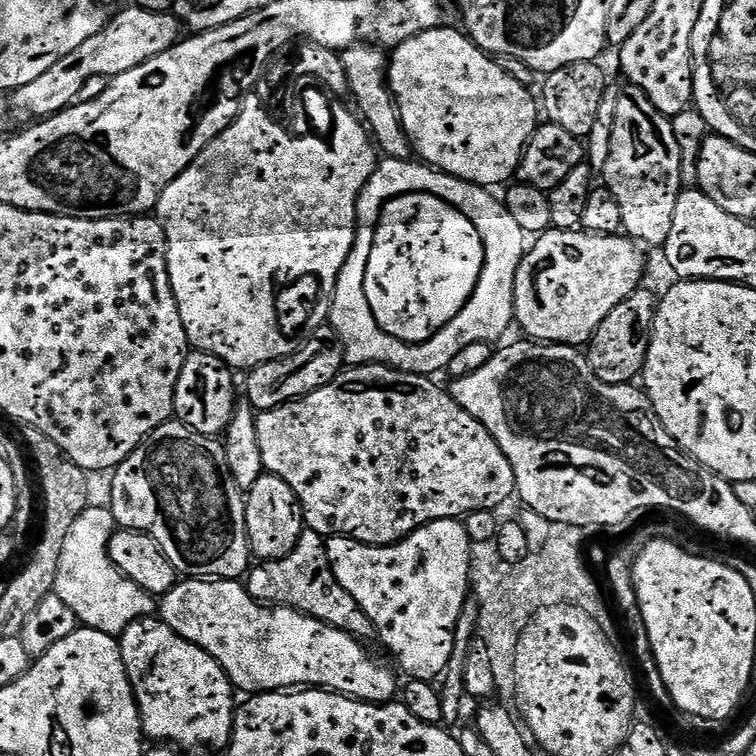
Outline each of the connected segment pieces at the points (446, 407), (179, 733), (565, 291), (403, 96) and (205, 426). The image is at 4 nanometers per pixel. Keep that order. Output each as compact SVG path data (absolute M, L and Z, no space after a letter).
M358 364L345 367L340 375L334 378L322 390L314 390L314 394L306 394L300 400L292 400L289 404L283 404L280 408L266 410L259 413L256 418L258 426L258 450L262 450L262 462L264 471L269 476L282 478L300 503L300 509L304 512L304 523L311 531L317 532L325 538L330 536L348 536L351 540L357 540L363 544L375 544L387 546L405 540L410 533L424 528L435 520L454 520L469 516L471 512L478 510L496 510L499 504L504 504L508 499L513 499L516 491L516 479L514 470L502 454L498 442L458 402L454 402L451 391L439 388L435 379L419 376L413 372L401 372L398 368L390 368L387 364Z
M159 618L136 620L120 633L120 653L130 678L132 692L140 711L144 735L164 746L217 748L223 750L232 741L232 723L236 720L235 700L228 675L194 642L186 642Z
M549 228L539 233L531 241L516 271L514 282L514 320L525 337L533 342L546 344L587 345L592 335L602 326L606 314L618 306L618 302L626 302L630 294L641 287L644 276L644 256L641 245L629 240L623 234L615 236L595 236L593 232L577 230L567 232L557 228Z
M451 26L426 30L391 49L388 87L392 90L408 143L425 165L489 190L495 189L495 184L507 185L515 177L520 156L538 123L537 101L535 104L529 89L500 69L497 61L463 31L455 32Z
M189 351L184 359L182 374L178 374L178 386L174 390L175 419L203 436L223 437L238 403L238 384L232 381L232 376L233 369L223 364L214 354Z

